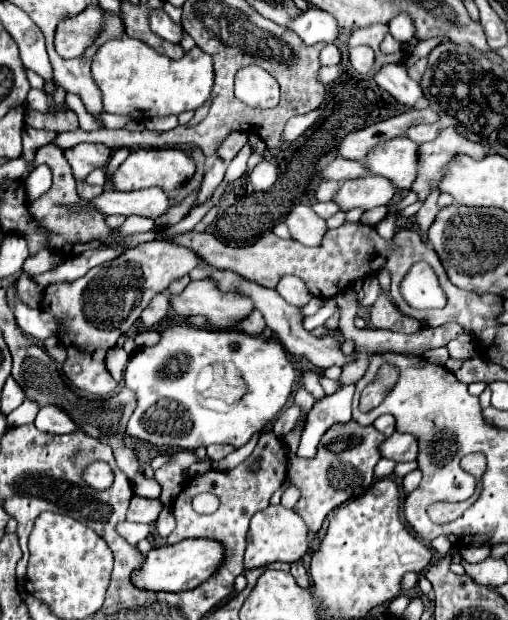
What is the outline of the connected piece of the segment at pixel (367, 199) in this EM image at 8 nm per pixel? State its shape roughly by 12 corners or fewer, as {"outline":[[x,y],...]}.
{"outline":[[373,174],[343,182],[335,196],[341,210],[385,206],[395,194]]}

